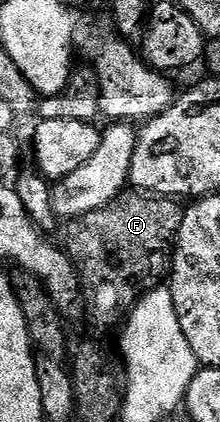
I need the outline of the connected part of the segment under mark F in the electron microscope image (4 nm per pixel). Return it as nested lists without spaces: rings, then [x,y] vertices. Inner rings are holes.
[[[131,191],[113,199],[107,206],[66,222],[65,250],[78,273],[82,296],[87,296],[91,325],[99,333],[107,333],[126,318],[138,301],[168,280],[175,237],[183,222],[184,206],[178,200]]]

